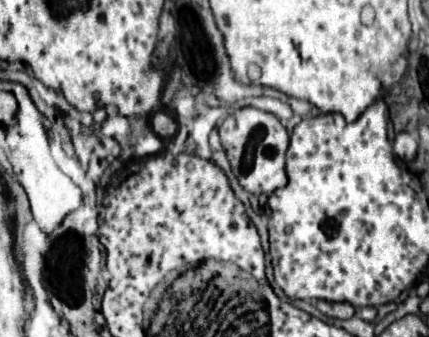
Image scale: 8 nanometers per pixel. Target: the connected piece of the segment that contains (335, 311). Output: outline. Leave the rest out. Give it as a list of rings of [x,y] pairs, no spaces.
[[[318,300],[316,306],[318,306],[318,310],[320,310],[322,314],[326,314],[326,316],[330,316],[330,318],[340,318],[340,320],[344,320],[344,318],[352,318],[352,316],[356,314],[354,306],[348,304],[348,302],[328,302],[328,300]]]

